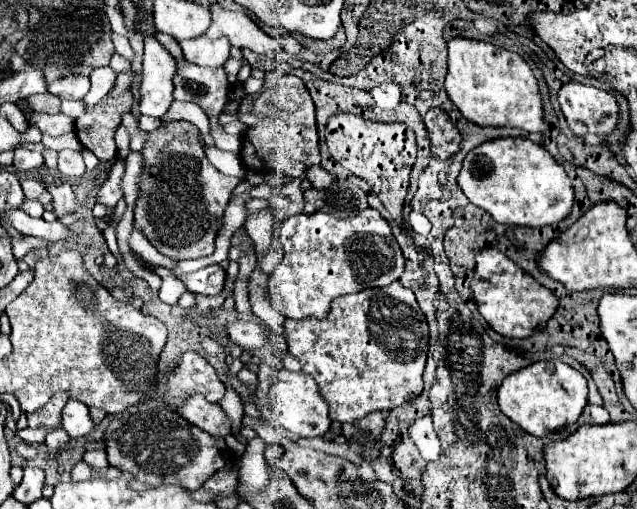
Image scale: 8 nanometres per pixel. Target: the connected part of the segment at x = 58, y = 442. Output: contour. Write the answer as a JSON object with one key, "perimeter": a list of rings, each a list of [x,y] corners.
{"perimeter":[[[54,429],[54,431],[50,431],[48,435],[46,435],[46,445],[48,447],[54,447],[54,449],[62,449],[62,447],[66,447],[68,445],[68,441],[70,441],[70,437],[68,437],[68,433],[64,431],[64,429]]]}

